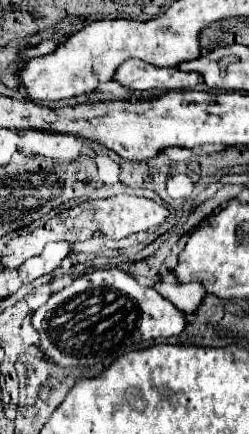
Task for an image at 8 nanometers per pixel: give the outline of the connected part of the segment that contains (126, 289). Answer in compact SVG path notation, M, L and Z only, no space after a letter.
M101 269L77 277L69 287L53 293L51 299L33 313L31 319L41 337L41 349L49 361L61 367L95 365L99 355L105 359L115 349L137 341L179 335L185 325L185 313L155 289L141 287L137 279L119 269Z

